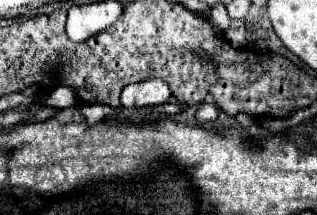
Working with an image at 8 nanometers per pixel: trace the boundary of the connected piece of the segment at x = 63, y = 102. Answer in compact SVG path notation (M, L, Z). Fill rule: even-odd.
M57 88L55 92L51 92L51 96L43 96L43 102L55 108L67 108L75 104L75 94L69 88Z

